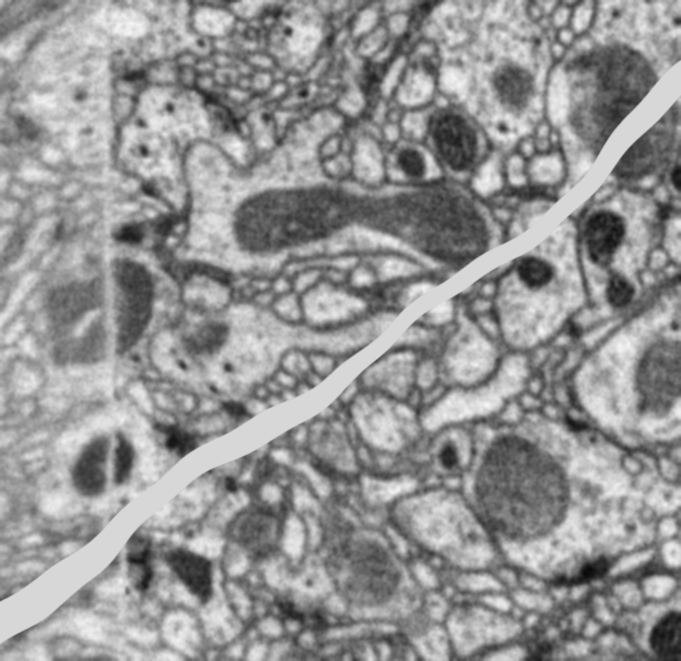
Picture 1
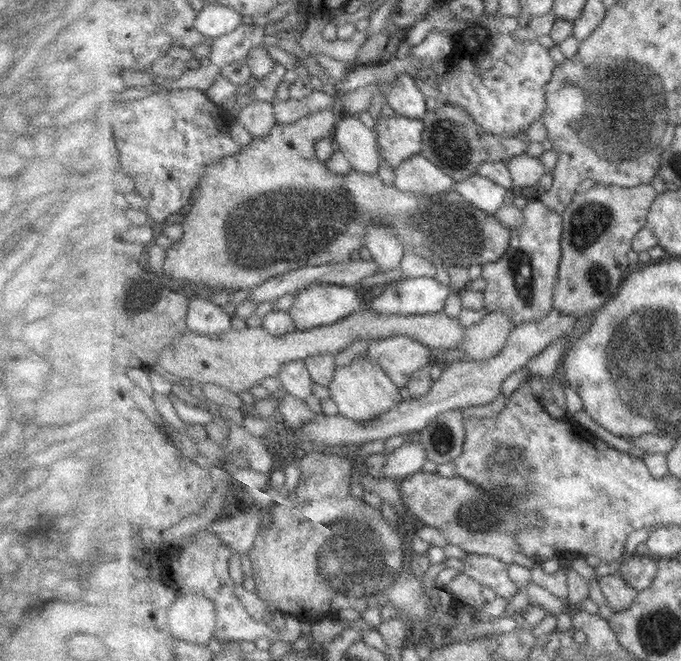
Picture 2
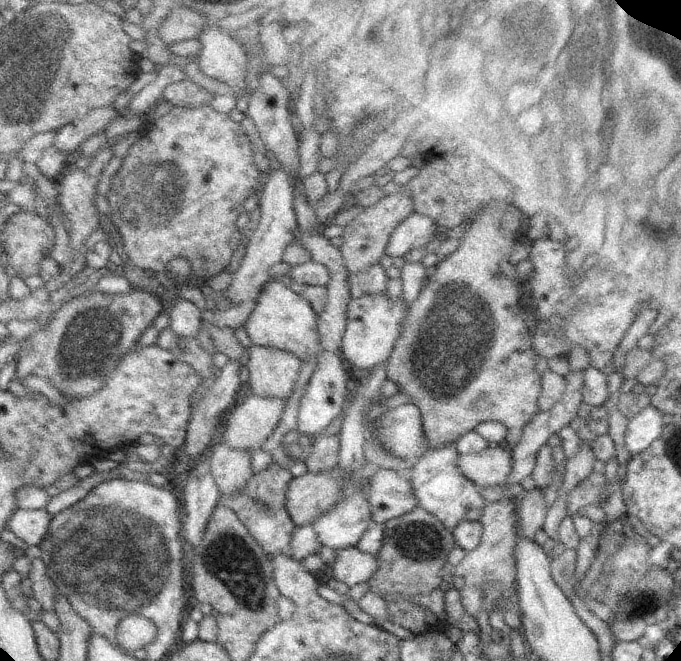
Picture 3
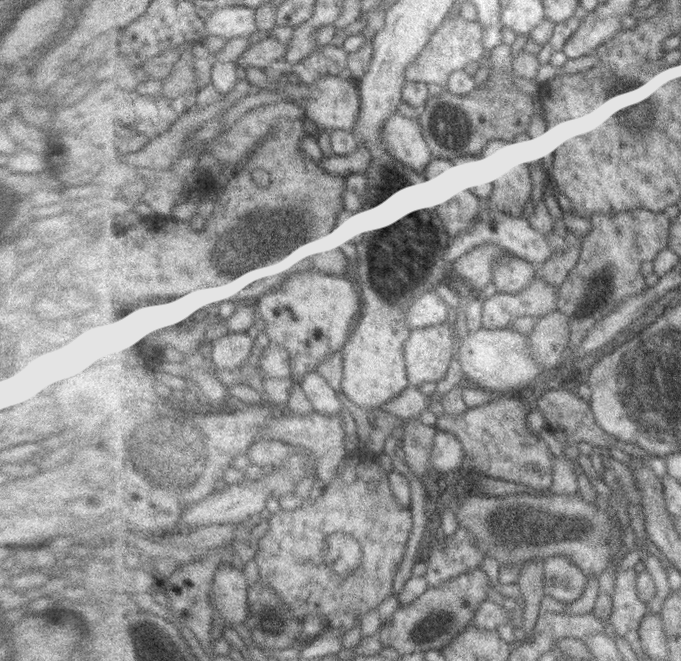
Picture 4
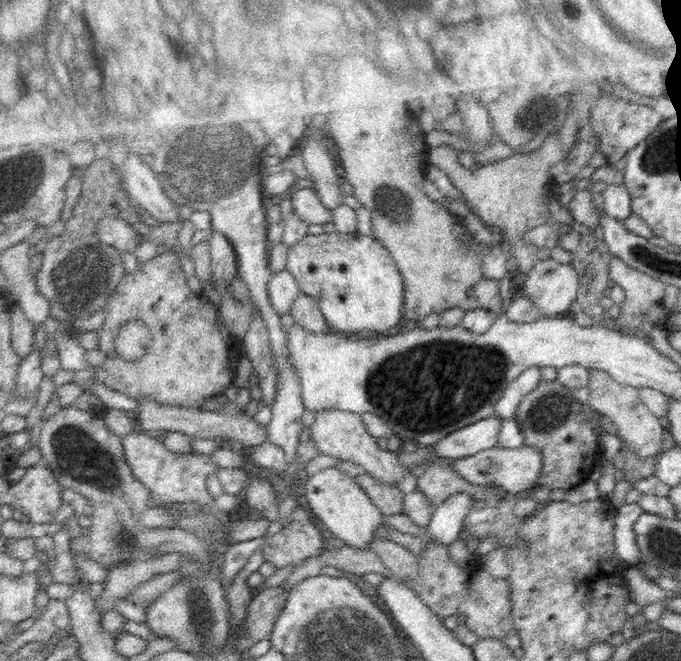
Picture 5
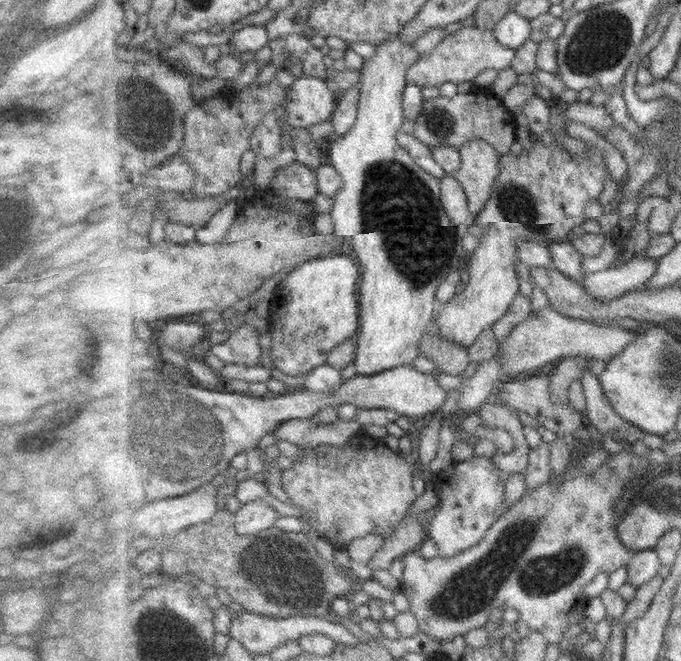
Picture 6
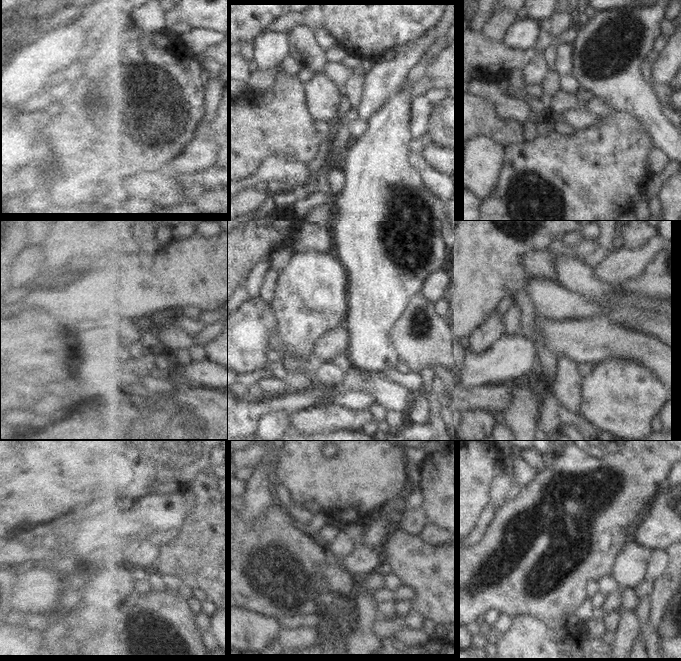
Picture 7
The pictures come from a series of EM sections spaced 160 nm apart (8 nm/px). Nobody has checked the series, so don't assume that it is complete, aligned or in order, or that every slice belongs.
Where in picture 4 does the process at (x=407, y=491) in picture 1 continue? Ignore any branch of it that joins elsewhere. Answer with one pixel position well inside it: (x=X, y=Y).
(x=447, y=454)

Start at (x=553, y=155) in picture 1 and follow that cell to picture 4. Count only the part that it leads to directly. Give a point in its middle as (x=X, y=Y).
(x=512, y=194)

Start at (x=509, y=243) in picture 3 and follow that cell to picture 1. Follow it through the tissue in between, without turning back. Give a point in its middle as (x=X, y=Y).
(x=253, y=222)

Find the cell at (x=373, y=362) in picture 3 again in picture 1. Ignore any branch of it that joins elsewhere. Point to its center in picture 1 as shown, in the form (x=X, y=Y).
(x=331, y=304)

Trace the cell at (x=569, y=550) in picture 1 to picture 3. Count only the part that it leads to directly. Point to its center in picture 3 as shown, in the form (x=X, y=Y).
(x=147, y=391)

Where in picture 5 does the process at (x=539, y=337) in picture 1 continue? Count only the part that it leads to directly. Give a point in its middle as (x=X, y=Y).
(x=387, y=499)

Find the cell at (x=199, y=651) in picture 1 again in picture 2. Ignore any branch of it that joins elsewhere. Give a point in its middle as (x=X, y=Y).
(x=193, y=618)

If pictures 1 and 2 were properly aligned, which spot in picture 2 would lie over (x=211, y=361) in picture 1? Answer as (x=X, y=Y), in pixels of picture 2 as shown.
(x=208, y=364)

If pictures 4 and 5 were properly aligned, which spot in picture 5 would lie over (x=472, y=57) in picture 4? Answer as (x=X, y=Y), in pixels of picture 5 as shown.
(x=623, y=425)

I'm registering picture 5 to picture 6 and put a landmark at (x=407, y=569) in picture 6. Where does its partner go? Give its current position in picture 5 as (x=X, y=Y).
(x=111, y=409)

